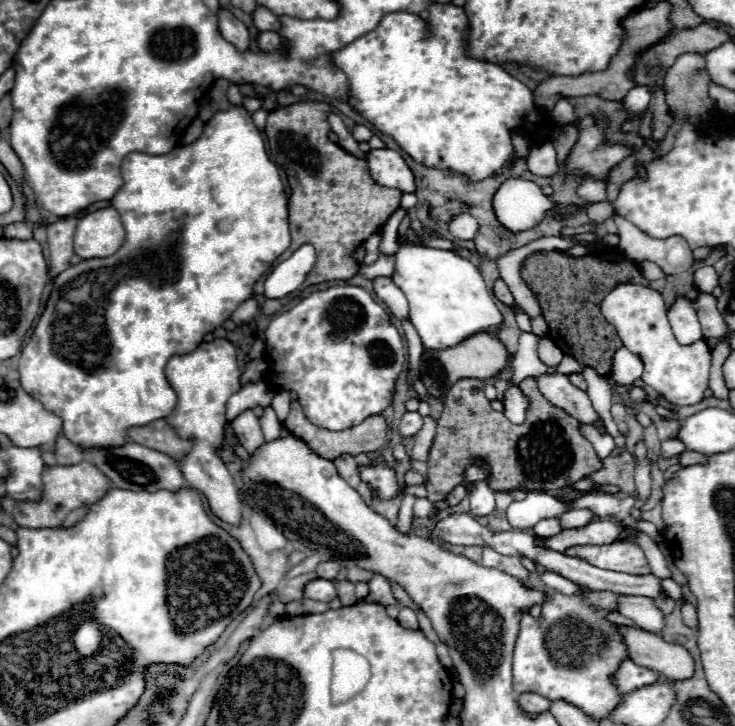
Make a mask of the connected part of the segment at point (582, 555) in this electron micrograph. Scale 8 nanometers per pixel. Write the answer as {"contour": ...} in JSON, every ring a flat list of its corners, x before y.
{"contour":[[616,540,604,546,572,546,564,550,566,556,586,560,592,566,626,572,626,574,650,574,650,566,646,562,644,550,630,540]]}

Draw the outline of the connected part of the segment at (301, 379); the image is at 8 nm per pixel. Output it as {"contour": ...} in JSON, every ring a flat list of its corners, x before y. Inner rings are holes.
{"contour":[[348,284,312,292,288,312,274,316,266,328,266,350,272,360,272,370,280,378,274,382,282,390,296,392,308,420,326,430,350,428,388,408,394,382,404,366,404,344,388,312,364,288]]}

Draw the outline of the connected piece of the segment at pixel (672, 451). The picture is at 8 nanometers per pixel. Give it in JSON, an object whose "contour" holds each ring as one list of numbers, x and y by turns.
{"contour":[[676,438,664,440,660,444,660,458,674,458,674,456,680,456,682,452,684,452,684,444]]}

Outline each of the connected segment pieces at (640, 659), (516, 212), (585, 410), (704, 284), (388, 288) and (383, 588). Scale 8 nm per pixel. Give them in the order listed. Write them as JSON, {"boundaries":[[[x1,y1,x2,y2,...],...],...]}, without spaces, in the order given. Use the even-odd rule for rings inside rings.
{"boundaries":[[[620,628,620,632,628,646,628,658,636,664,652,668,670,680,694,676,694,660,684,646,666,642,662,636,640,628]],[[508,178,494,196,496,218,510,232,522,232,536,226,546,214,556,210,548,196,522,178]],[[544,374,538,376,538,388,540,392,556,406,564,408,570,416,574,416,582,424,596,424,598,428,604,428,602,418,592,408,592,402,586,392,570,384,570,380,564,374]],[[702,266,694,272,694,284,700,292,712,294,712,290,718,286,718,272,712,266]],[[384,276,376,278,374,292,398,320,408,320,408,300,404,292,390,278,384,278]],[[374,574,374,578,370,580,370,594,358,602,378,602,378,604,394,604,396,606,396,598,392,596,392,590,390,590,390,582,384,580,384,576,380,574]]]}

